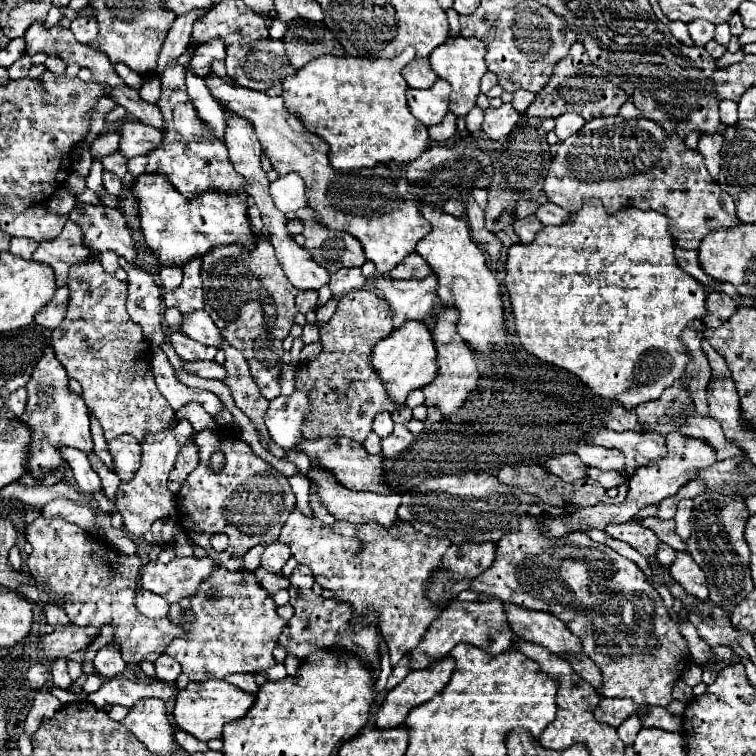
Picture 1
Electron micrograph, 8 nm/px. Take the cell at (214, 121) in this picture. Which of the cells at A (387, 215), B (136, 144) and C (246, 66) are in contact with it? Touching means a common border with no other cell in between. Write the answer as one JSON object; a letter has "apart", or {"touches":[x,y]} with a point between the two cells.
{"A":{"touches":[211,93]},"B":"apart","C":"apart"}

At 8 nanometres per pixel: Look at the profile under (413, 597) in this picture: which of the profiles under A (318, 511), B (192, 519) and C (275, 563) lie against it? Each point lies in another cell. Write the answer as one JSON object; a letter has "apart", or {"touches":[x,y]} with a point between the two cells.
{"A":{"touches":[323,522]},"B":{"touches":[281,529]},"C":{"touches":[288,545]}}

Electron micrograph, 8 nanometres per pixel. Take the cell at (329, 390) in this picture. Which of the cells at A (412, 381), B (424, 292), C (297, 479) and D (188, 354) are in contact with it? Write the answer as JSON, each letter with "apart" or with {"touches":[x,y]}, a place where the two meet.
{"A":{"touches":[379,373]},"B":{"touches":[391,310]},"C":"apart","D":"apart"}

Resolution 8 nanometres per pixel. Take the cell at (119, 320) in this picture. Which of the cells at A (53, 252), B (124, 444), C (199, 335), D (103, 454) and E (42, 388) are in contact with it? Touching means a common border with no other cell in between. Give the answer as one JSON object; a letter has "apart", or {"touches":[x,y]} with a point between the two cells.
{"A":{"touches":[73,265]},"B":{"touches":[127,434]},"C":"apart","D":{"touches":[100,425]},"E":{"touches":[59,361]}}

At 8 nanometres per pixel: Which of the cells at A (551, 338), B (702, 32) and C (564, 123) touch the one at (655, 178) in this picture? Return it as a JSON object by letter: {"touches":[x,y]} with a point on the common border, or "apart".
{"A":{"touches":[622,208]},"B":"apart","C":{"touches":[572,134]}}

